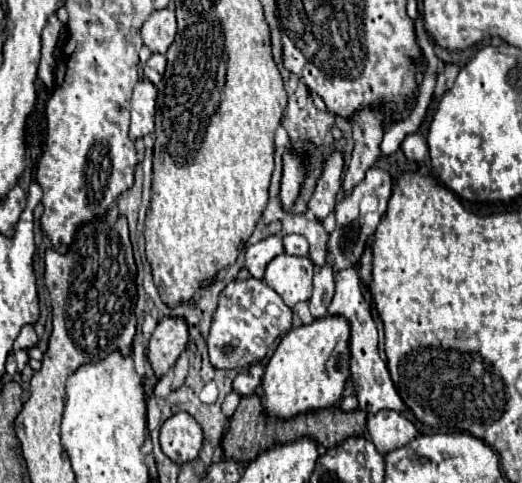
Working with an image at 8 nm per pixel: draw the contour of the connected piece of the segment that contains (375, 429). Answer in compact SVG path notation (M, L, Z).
M378 410L366 422L366 430L376 446L376 450L386 456L390 450L404 446L418 434L416 426L394 410Z

